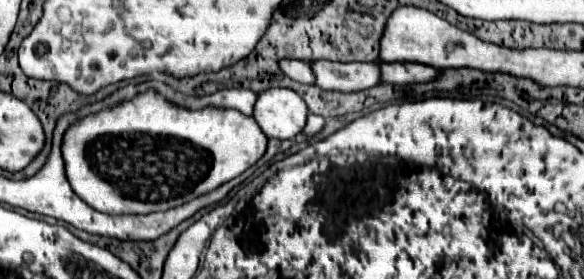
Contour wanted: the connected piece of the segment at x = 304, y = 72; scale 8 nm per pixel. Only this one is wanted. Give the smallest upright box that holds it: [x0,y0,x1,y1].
[280,58,314,84]

